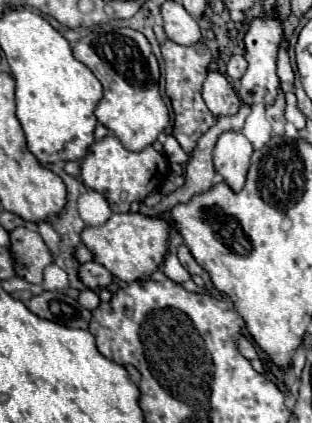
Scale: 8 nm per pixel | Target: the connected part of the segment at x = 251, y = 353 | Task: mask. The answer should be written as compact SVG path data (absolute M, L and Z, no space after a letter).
M241 336L239 338L239 342L237 342L237 348L239 348L239 352L247 358L247 360L253 360L253 358L257 358L257 352L255 352L255 346L253 346L253 342L247 338L247 336Z

